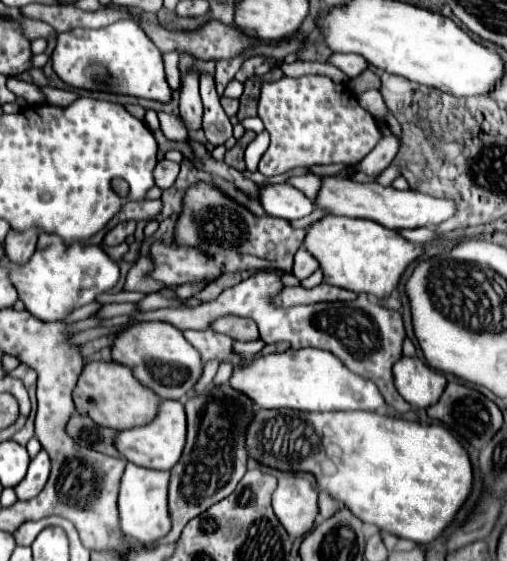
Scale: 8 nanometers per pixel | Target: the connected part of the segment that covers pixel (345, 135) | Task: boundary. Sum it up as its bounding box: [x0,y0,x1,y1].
[257,74,383,176]

